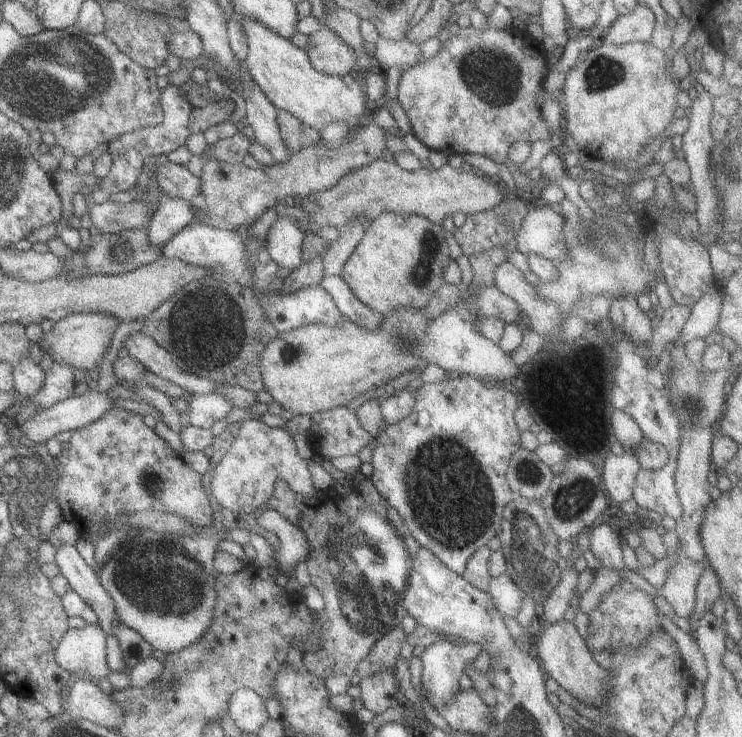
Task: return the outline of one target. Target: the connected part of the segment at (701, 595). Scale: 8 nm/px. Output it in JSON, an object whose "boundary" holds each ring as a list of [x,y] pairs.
{"boundary":[[[705,565],[706,568],[704,568],[704,572],[702,572],[702,576],[700,576],[698,586],[696,587],[694,610],[692,610],[692,614],[687,619],[692,631],[696,630],[696,624],[704,616],[704,612],[711,610],[714,602],[716,602],[716,598],[721,596],[722,593],[716,572],[714,572],[714,569],[710,565]]]}

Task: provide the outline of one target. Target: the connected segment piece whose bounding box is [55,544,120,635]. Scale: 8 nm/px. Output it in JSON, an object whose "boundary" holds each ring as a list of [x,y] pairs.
{"boundary":[[[75,545],[58,546],[55,563],[60,568],[60,574],[68,580],[70,588],[94,609],[98,616],[98,625],[107,635],[112,635],[113,628],[120,624],[120,620],[116,616],[116,608],[110,594],[100,584],[96,570],[84,561]]]}

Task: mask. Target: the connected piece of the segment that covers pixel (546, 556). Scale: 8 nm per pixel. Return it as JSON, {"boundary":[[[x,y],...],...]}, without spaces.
{"boundary":[[[514,495],[503,510],[500,528],[501,531],[497,535],[501,540],[500,549],[506,558],[505,573],[512,578],[523,594],[550,594],[550,590],[554,590],[561,577],[561,569],[558,566],[561,556],[558,554],[558,536],[548,524],[540,499],[532,500],[522,495]]]}

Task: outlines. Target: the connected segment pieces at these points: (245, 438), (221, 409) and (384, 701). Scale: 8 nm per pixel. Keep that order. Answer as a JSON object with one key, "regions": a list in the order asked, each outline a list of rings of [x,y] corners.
{"regions":[[[[244,419],[244,422],[240,424],[236,440],[230,445],[228,452],[224,454],[220,462],[217,462],[216,468],[213,470],[210,490],[213,500],[216,500],[220,506],[228,508],[228,510],[246,513],[253,517],[270,500],[273,488],[278,480],[284,480],[296,494],[312,498],[317,490],[314,488],[306,460],[298,455],[296,449],[293,436],[286,428],[270,427],[260,419]]],[[[206,393],[194,395],[194,400],[188,403],[187,412],[192,426],[208,429],[214,422],[222,420],[232,410],[232,404],[226,396]]],[[[380,670],[378,674],[365,676],[359,686],[365,708],[376,715],[399,704],[396,700],[398,680],[393,670]]]]}

